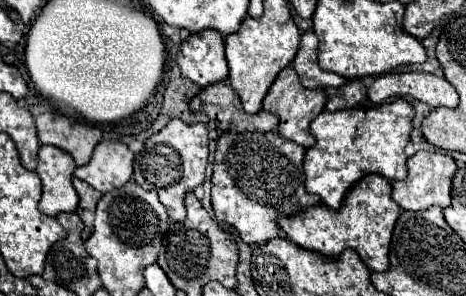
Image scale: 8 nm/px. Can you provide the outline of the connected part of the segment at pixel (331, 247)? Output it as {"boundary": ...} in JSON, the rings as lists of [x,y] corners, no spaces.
{"boundary":[[[370,173],[348,191],[348,197],[344,197],[340,209],[316,205],[312,209],[306,209],[302,215],[278,219],[278,225],[284,229],[286,237],[302,249],[320,253],[324,257],[338,257],[344,249],[354,249],[360,253],[360,259],[368,265],[370,271],[380,273],[388,269],[390,237],[400,215],[400,207],[394,203],[390,193],[390,181],[382,175]]]}

